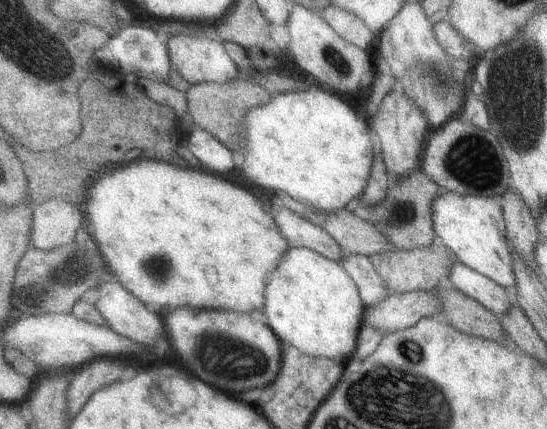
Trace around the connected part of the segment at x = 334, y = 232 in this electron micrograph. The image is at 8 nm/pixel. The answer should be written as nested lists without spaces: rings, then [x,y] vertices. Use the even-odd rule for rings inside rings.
[[[274,192],[274,204],[282,206],[282,208],[288,208],[292,210],[294,214],[298,214],[302,220],[308,220],[320,228],[324,228],[332,240],[336,240],[342,250],[346,254],[358,254],[358,256],[372,256],[372,254],[382,254],[382,252],[392,252],[396,246],[392,242],[388,242],[384,238],[382,232],[378,232],[378,228],[362,218],[358,218],[354,212],[346,212],[344,208],[342,210],[334,210],[334,212],[328,212],[328,210],[316,210],[308,204],[302,204],[302,202],[296,202],[292,196],[288,196],[286,192]]]

